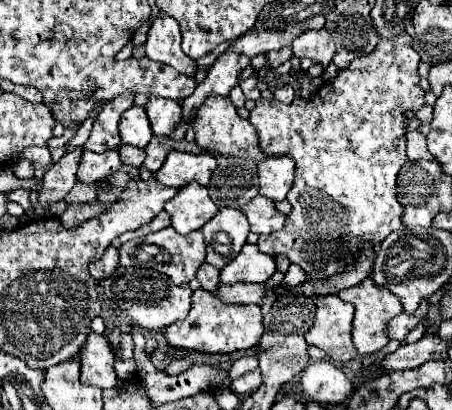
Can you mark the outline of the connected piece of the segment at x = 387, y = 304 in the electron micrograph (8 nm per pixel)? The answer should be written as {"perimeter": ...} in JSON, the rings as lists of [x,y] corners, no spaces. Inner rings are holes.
{"perimeter":[[[364,278],[360,284],[340,290],[338,298],[344,300],[344,302],[354,304],[354,308],[356,308],[352,340],[354,340],[354,346],[356,346],[358,354],[374,354],[374,352],[378,352],[380,348],[384,348],[390,342],[386,326],[394,316],[398,316],[402,312],[400,300],[390,290],[384,290],[382,286],[376,286],[372,278]]]}

